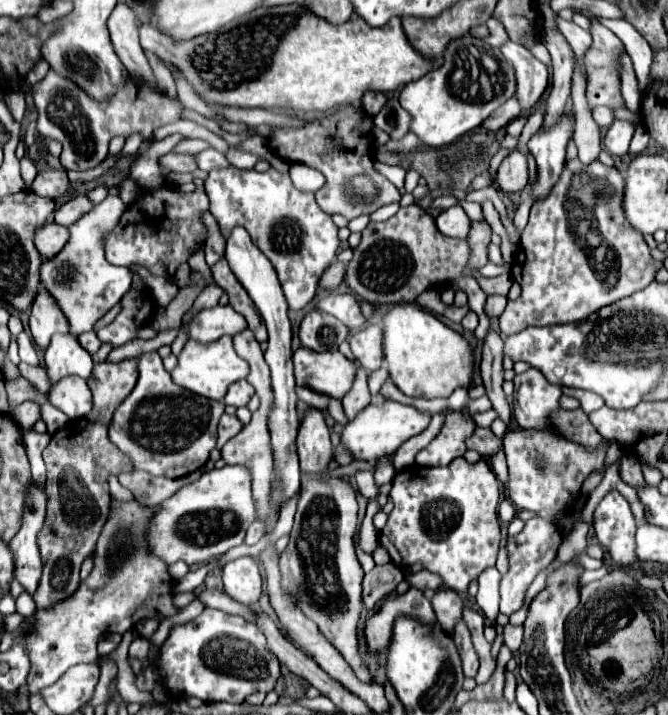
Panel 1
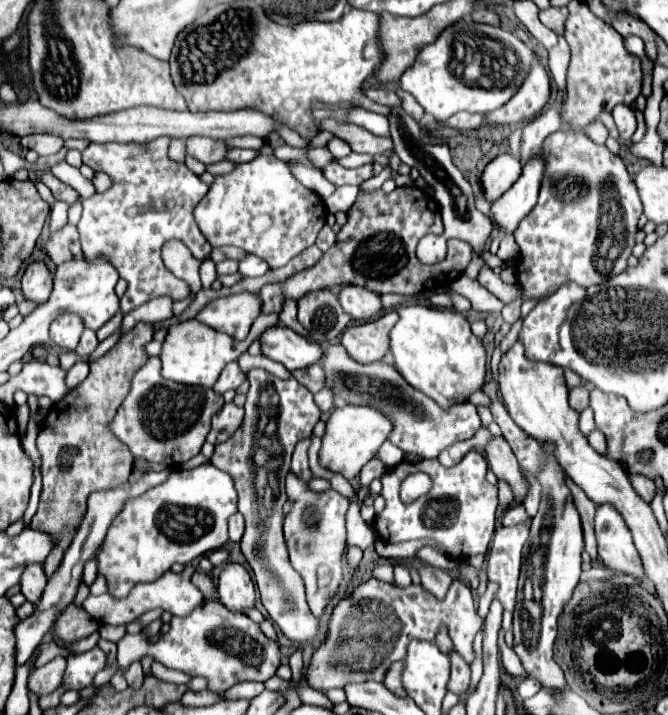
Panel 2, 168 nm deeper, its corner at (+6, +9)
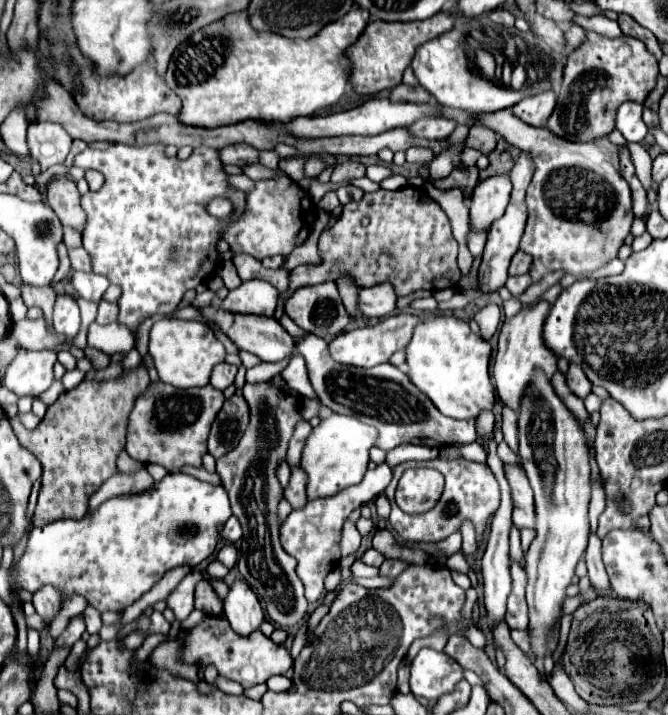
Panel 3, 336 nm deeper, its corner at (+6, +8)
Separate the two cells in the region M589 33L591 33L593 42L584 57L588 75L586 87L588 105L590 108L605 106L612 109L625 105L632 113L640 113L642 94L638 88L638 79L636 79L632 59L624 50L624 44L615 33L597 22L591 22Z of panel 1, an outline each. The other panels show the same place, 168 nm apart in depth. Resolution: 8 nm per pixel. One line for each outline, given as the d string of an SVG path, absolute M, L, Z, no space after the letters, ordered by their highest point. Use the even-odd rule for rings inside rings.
M591 22L593 38L584 57L587 70L586 98L590 108L605 106L616 109L624 105L621 94L618 56L624 44L607 27Z
M626 50L618 56L621 94L626 108L632 113L640 113L641 92L638 88L638 79L632 64L632 59Z

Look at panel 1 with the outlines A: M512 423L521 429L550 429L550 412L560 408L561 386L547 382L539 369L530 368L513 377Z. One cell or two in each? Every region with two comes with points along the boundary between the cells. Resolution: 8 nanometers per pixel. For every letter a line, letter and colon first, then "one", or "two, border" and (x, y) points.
A: one

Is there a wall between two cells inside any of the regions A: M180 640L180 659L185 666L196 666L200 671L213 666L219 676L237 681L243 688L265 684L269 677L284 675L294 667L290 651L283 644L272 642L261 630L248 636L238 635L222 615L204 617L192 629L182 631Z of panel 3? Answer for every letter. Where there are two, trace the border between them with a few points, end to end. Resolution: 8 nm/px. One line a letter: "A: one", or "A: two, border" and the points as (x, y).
A: one

